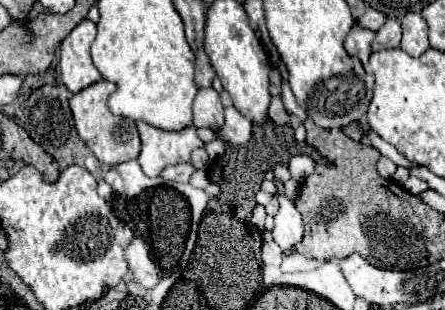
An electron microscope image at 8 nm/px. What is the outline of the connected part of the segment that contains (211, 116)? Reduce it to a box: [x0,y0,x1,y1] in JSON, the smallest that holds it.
[194,88,224,130]

